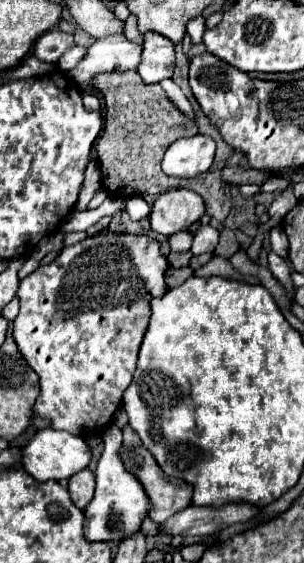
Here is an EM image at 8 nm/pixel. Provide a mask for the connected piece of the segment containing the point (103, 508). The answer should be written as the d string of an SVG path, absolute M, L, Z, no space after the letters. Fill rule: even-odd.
M112 422L102 432L102 438L104 438L104 454L96 468L96 492L92 502L84 508L86 516L84 536L90 542L120 542L140 528L148 512L148 496L144 494L140 482L136 482L136 478L130 472L126 472L118 456L118 448L122 444L122 430Z

